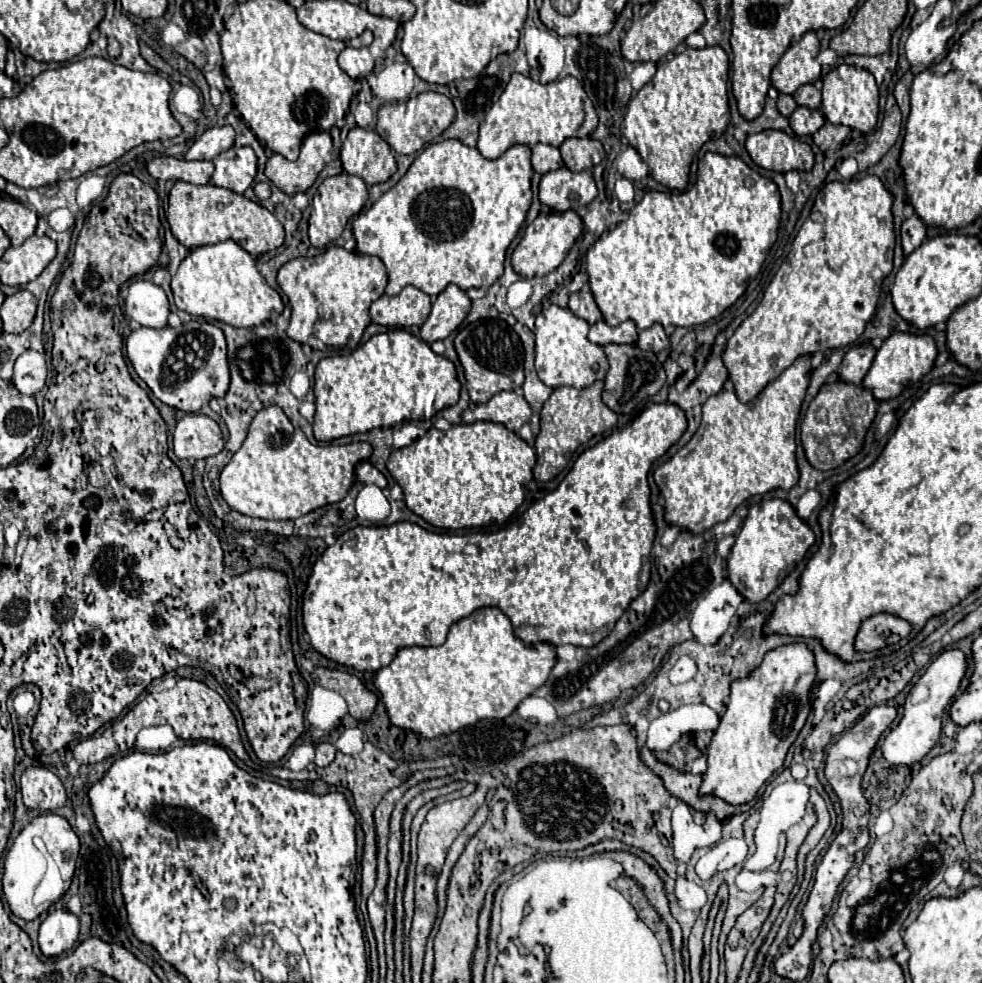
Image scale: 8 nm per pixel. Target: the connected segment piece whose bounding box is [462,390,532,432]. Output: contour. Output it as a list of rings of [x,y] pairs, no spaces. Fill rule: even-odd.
[[[510,390],[510,392],[498,392],[486,404],[470,404],[462,412],[462,422],[474,424],[478,420],[488,420],[504,424],[508,430],[516,432],[526,420],[530,420],[530,414],[532,412],[528,402]]]

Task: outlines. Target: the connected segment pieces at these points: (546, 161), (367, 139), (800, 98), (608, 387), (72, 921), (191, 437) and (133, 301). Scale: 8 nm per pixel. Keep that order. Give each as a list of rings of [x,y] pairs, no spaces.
[[[536,144],[532,148],[532,168],[538,174],[546,174],[552,170],[558,170],[562,166],[562,158],[558,148],[546,146],[546,144]]]
[[[352,128],[342,144],[340,158],[344,170],[360,176],[368,186],[386,182],[396,172],[392,148],[374,130]]]
[[[806,84],[806,86],[800,86],[794,94],[794,100],[798,106],[804,106],[804,108],[820,108],[822,104],[822,94],[820,90],[814,86],[814,84]]]
[[[606,344],[604,352],[608,356],[610,370],[604,380],[602,402],[616,414],[630,414],[638,404],[646,402],[664,386],[666,382],[664,366],[654,352],[644,352],[636,344]]]
[[[66,908],[52,910],[46,920],[40,924],[38,944],[44,956],[60,956],[62,952],[70,950],[80,932],[80,920]]]
[[[186,414],[178,420],[174,436],[174,454],[178,458],[208,458],[224,448],[224,438],[218,424],[204,414]]]
[[[136,280],[128,288],[124,302],[124,312],[128,318],[136,320],[140,326],[164,328],[168,324],[168,298],[160,286],[148,280]]]

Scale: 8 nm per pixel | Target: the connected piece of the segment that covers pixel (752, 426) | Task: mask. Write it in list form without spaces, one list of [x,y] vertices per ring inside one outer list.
[[[810,356],[798,358],[790,368],[782,372],[782,376],[770,382],[752,402],[742,404],[734,388],[726,386],[716,396],[708,398],[702,408],[702,424],[690,442],[680,448],[668,462],[660,464],[654,470],[654,482],[658,484],[664,496],[666,522],[670,526],[678,526],[680,530],[702,534],[708,528],[726,522],[732,512],[752,496],[766,494],[770,490],[782,488],[790,490],[798,482],[798,466],[796,466],[796,420],[800,414],[800,406],[808,388],[810,378]]]

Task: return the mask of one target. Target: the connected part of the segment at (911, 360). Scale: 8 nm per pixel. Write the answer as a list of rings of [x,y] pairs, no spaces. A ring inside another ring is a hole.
[[[896,332],[892,336],[888,336],[884,340],[884,344],[880,346],[880,350],[874,356],[874,362],[868,370],[868,374],[862,380],[862,388],[870,390],[872,396],[878,402],[884,400],[892,400],[896,398],[900,392],[904,392],[906,386],[918,382],[924,374],[928,374],[934,366],[936,360],[936,344],[930,336],[916,336],[916,334],[902,334]]]

